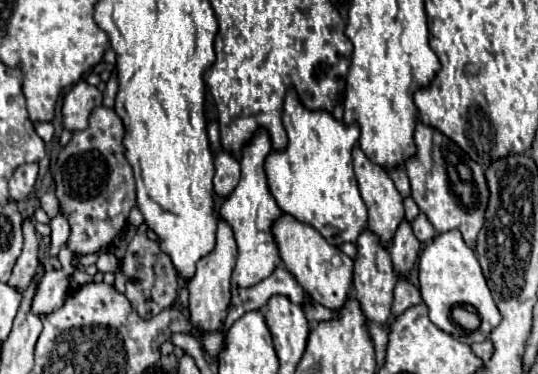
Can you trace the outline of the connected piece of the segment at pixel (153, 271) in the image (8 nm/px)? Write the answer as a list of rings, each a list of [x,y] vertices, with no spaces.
[[[143,221],[139,227],[137,227],[137,233],[133,237],[133,241],[129,243],[127,247],[127,253],[125,253],[125,259],[121,261],[121,267],[123,267],[123,273],[127,277],[127,289],[125,289],[125,297],[131,301],[133,309],[141,315],[141,317],[153,317],[155,313],[167,309],[169,305],[173,305],[175,297],[177,297],[177,289],[179,289],[179,283],[177,283],[177,271],[169,259],[167,253],[161,251],[159,243],[151,241],[147,237],[147,223]]]

